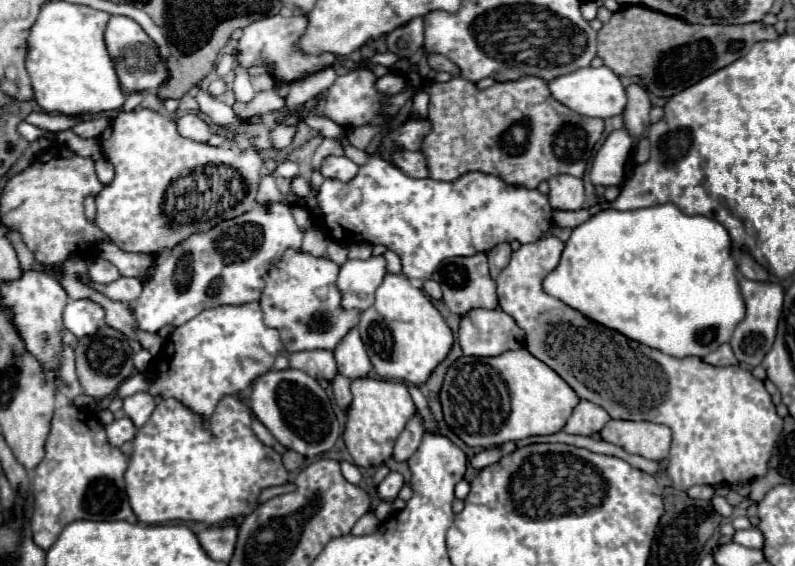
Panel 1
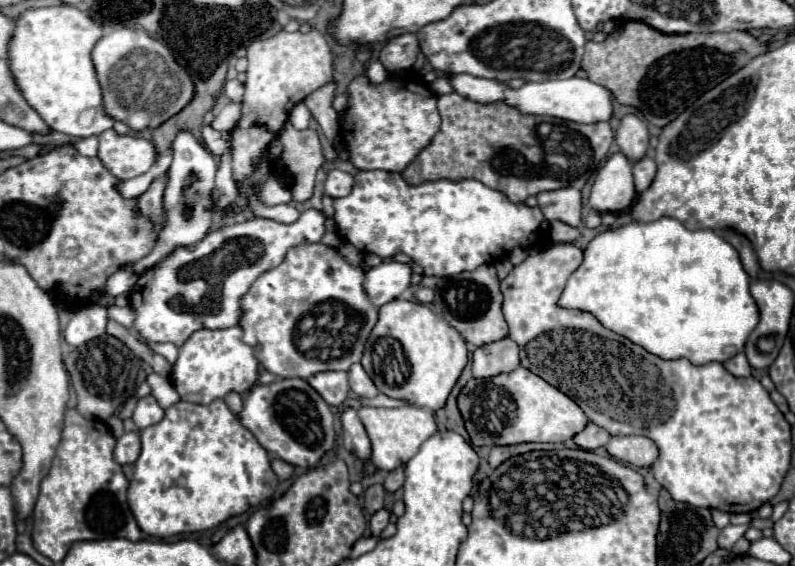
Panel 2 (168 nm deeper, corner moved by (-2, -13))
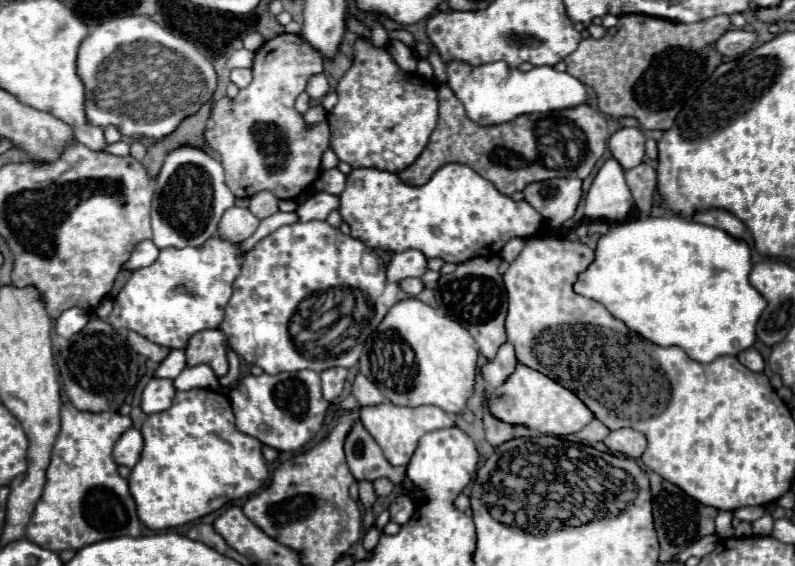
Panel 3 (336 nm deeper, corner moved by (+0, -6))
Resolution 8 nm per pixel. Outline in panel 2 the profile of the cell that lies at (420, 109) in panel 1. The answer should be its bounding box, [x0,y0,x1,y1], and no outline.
[339,74,441,172]

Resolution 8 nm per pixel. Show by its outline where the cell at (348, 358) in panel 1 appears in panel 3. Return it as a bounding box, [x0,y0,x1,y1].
[353,373,385,405]

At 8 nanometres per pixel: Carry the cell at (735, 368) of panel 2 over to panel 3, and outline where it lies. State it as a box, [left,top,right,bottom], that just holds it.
[737,347,763,371]

